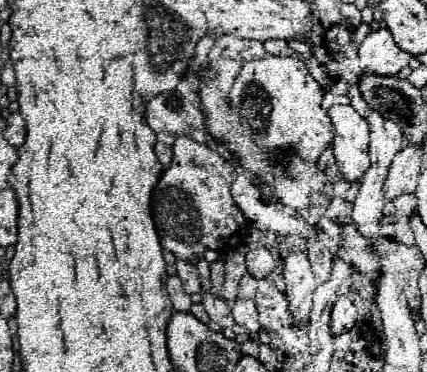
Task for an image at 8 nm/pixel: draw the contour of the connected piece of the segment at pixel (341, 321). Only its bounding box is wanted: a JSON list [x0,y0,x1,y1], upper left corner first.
[329,295,355,335]

